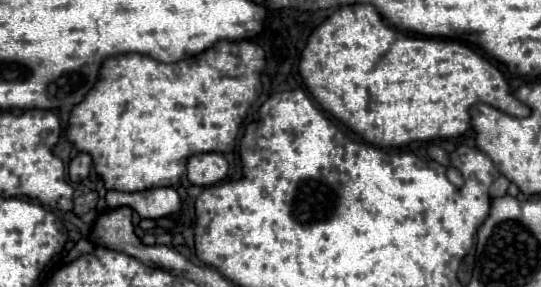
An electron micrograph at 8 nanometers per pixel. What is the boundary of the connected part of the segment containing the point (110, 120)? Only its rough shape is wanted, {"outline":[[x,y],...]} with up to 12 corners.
{"outline":[[264,50],[108,56],[66,140],[106,190],[230,152]]}

